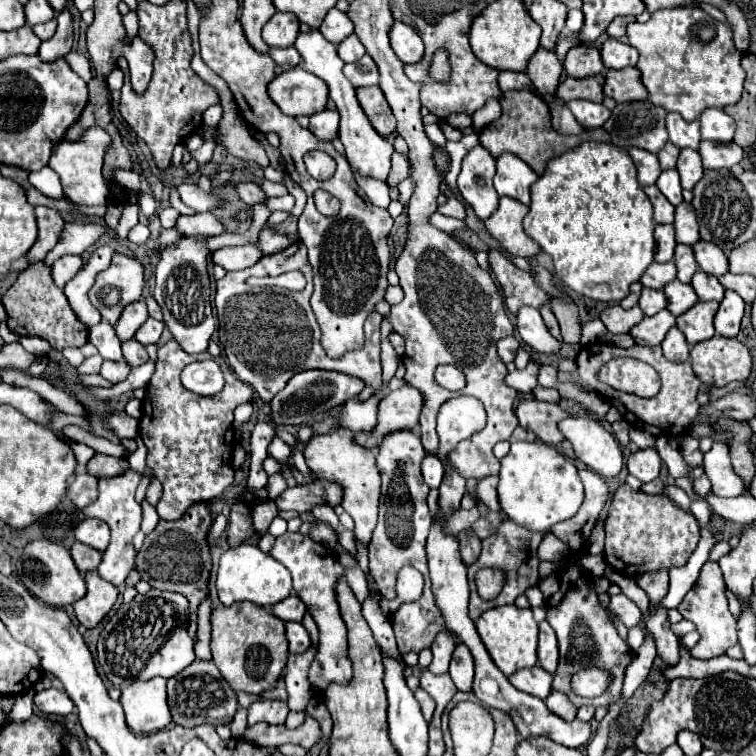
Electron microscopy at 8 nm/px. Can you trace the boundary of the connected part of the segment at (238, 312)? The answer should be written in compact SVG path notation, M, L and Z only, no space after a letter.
M295 241L295 259L297 263L305 263L307 287L303 291L287 291L281 287L251 287L241 279L241 273L229 271L223 279L217 281L215 307L219 317L219 341L225 347L227 361L235 375L249 383L255 393L269 403L287 381L307 369L331 369L345 375L353 375L363 379L373 389L381 387L381 363L379 363L379 347L381 347L381 321L383 317L373 311L365 321L365 345L361 349L349 351L339 359L331 359L325 349L321 349L321 329L315 321L315 315L309 305L309 297L313 293L311 283L311 265L307 261L307 249L301 241Z

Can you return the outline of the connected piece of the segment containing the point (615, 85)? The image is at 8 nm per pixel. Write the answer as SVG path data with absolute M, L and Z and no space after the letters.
M625 67L617 71L609 69L605 75L603 93L607 97L613 97L617 103L647 99L647 89L641 83L641 75L637 67Z

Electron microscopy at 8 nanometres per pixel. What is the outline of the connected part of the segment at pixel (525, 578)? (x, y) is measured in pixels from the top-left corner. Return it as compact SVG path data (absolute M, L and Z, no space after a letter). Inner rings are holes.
M505 519L501 525L499 525L499 533L495 537L487 537L483 539L483 547L481 547L481 555L479 559L468 567L467 577L469 587L471 587L471 603L469 603L469 617L473 617L473 621L477 621L477 617L491 609L491 607L497 607L497 605L507 605L507 603L513 603L517 595L521 595L527 587L531 585L537 585L539 579L535 579L535 571L537 571L537 565L539 565L539 559L537 559L537 547L541 543L541 533L533 533L533 531L527 531L519 525L515 525L511 519ZM483 567L495 567L495 569L501 569L505 573L505 585L501 589L501 593L491 599L491 601L485 601L479 597L477 593L477 587L475 587L475 573Z

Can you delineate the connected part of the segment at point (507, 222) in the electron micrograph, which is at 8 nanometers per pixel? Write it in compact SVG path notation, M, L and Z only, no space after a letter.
M499 197L497 211L485 221L487 231L511 253L517 257L533 257L539 253L539 245L527 237L523 231L523 217L529 207L513 201L509 197Z

